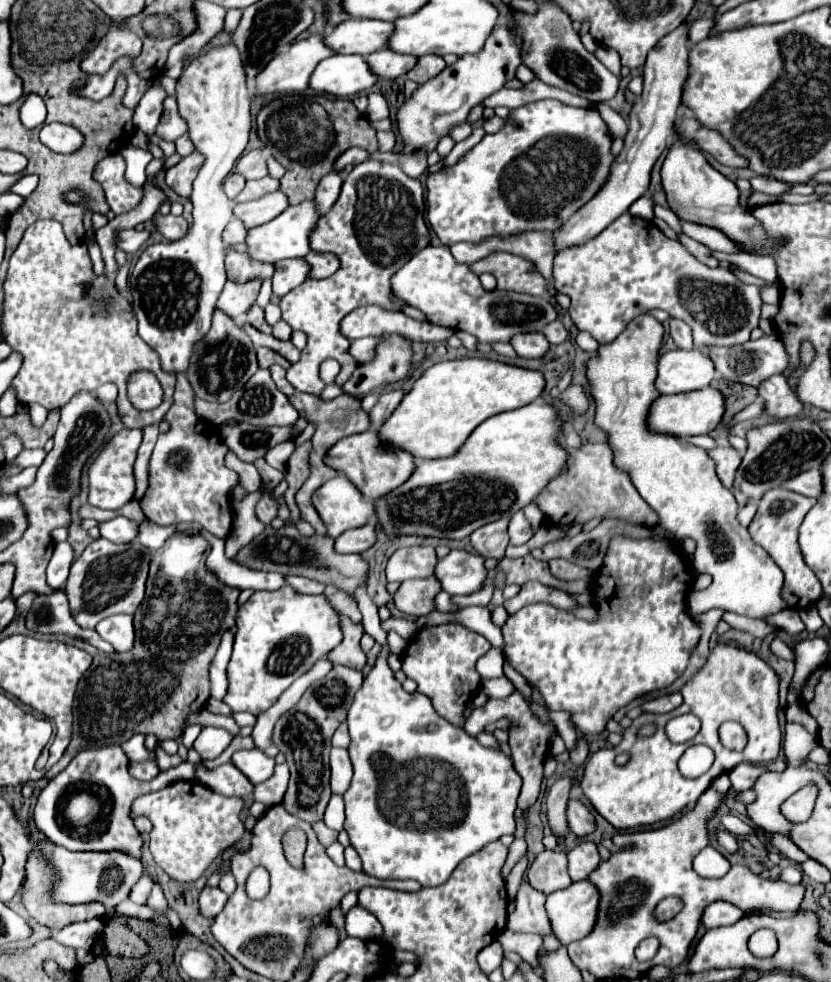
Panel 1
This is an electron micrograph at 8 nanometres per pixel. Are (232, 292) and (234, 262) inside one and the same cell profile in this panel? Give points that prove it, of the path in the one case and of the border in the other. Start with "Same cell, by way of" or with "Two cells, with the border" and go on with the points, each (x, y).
Two cells, with the border (228, 280), (239, 283), (249, 282), (249, 279), (254, 278), (261, 278), (262, 280)

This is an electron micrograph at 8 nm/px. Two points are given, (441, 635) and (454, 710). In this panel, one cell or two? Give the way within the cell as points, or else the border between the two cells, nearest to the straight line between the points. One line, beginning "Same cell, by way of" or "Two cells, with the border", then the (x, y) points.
Same cell, by way of (442, 668)

